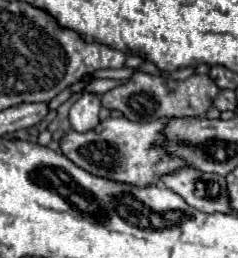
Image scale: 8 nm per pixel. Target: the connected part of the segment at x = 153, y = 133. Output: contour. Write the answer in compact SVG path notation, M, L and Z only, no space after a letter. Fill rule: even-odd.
M108 118L100 122L94 130L88 130L84 134L74 130L66 132L60 138L60 150L76 166L94 176L132 184L136 188L146 188L160 182L166 174L174 174L182 168L192 168L184 158L172 156L164 148L164 128L168 126L168 122L170 118L160 118L154 122L130 122L128 118Z

